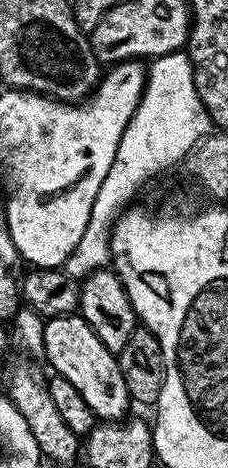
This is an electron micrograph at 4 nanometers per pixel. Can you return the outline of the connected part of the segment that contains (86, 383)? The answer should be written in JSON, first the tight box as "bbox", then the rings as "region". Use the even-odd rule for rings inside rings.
{"bbox":[42,315,131,422],"region":[[[79,315],[48,318],[42,333],[45,344],[43,357],[45,361],[49,360],[52,372],[73,384],[75,391],[83,395],[87,407],[91,407],[93,414],[102,422],[120,422],[131,408],[127,383],[123,383],[123,371],[116,356],[99,343],[99,335],[95,335]]]}

